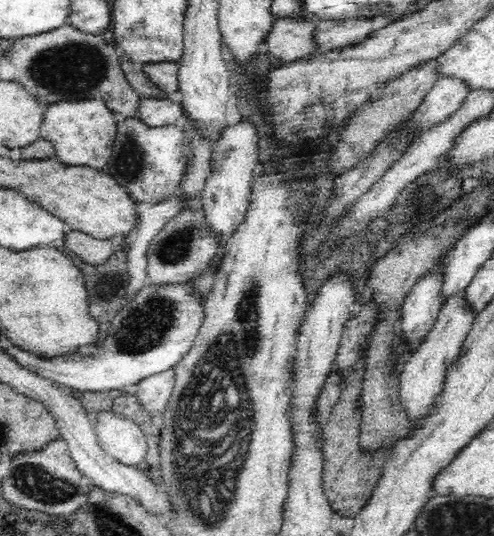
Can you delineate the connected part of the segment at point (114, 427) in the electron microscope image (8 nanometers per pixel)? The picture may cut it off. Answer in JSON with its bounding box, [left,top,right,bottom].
[93,410,151,467]

